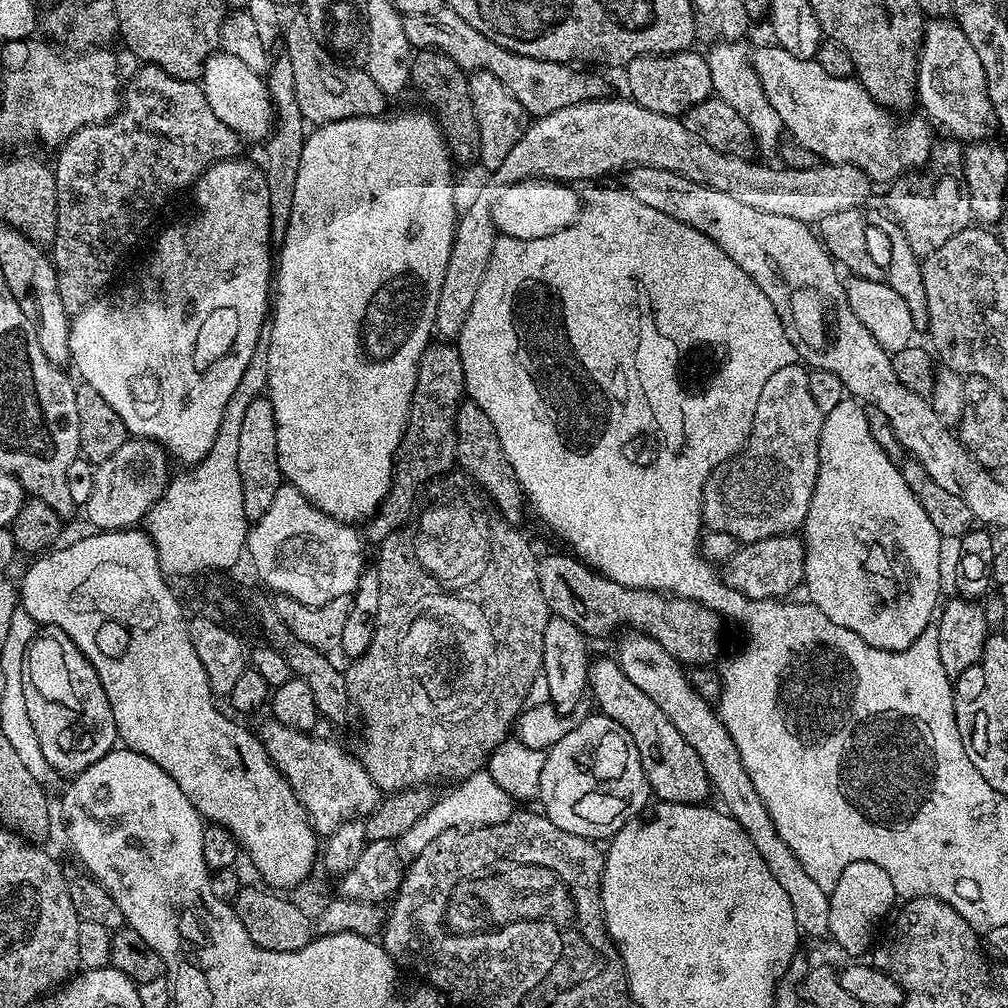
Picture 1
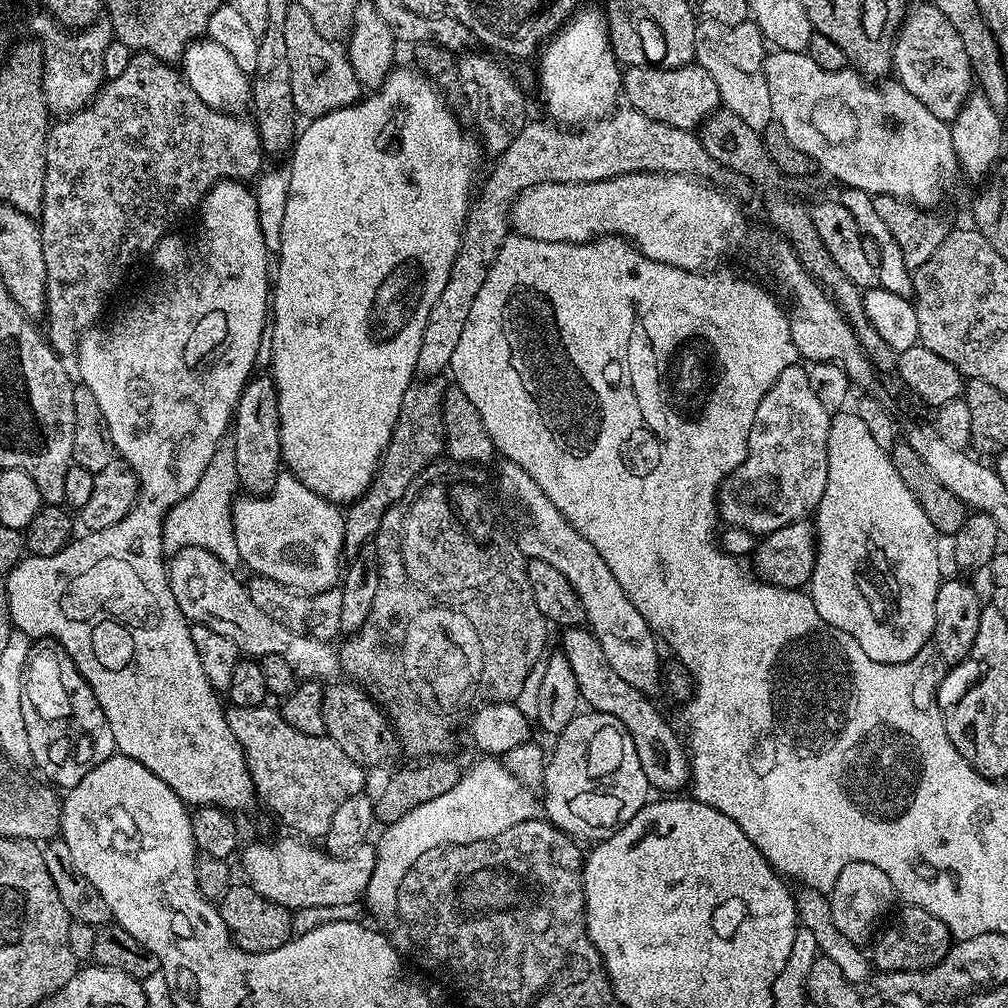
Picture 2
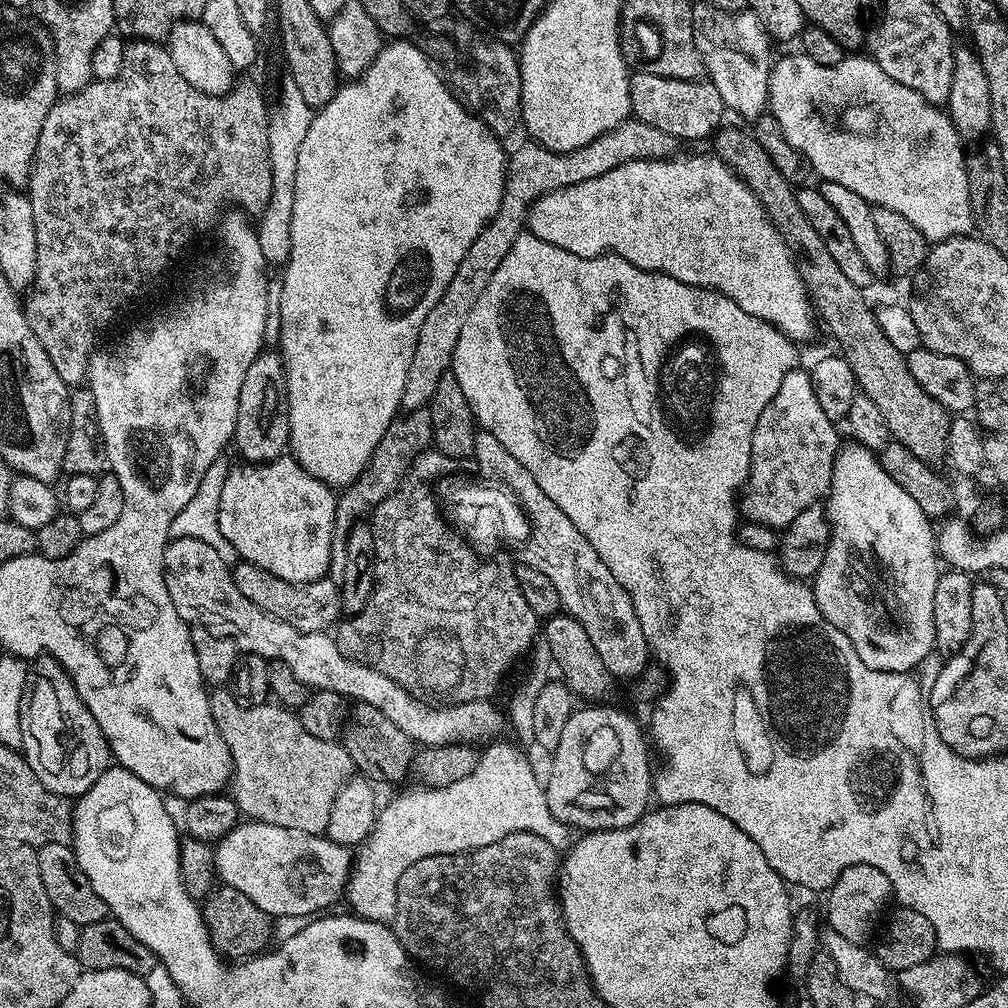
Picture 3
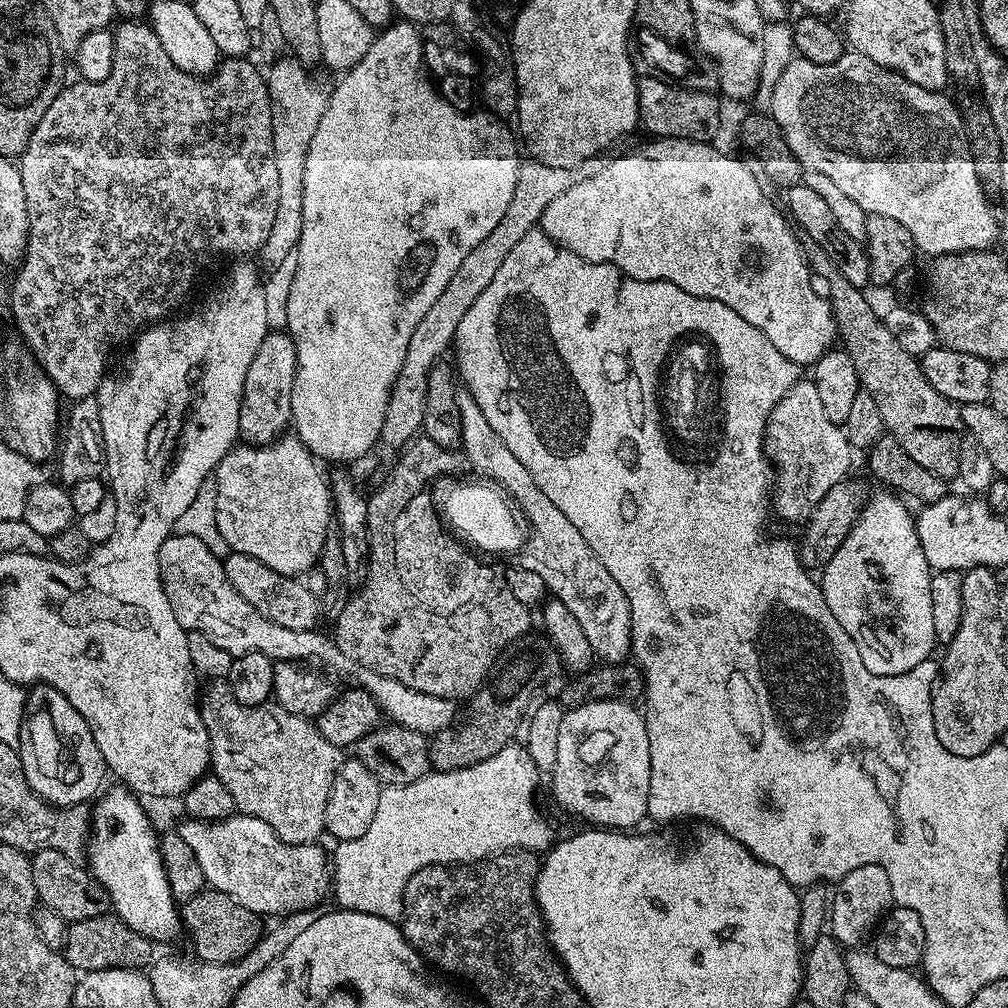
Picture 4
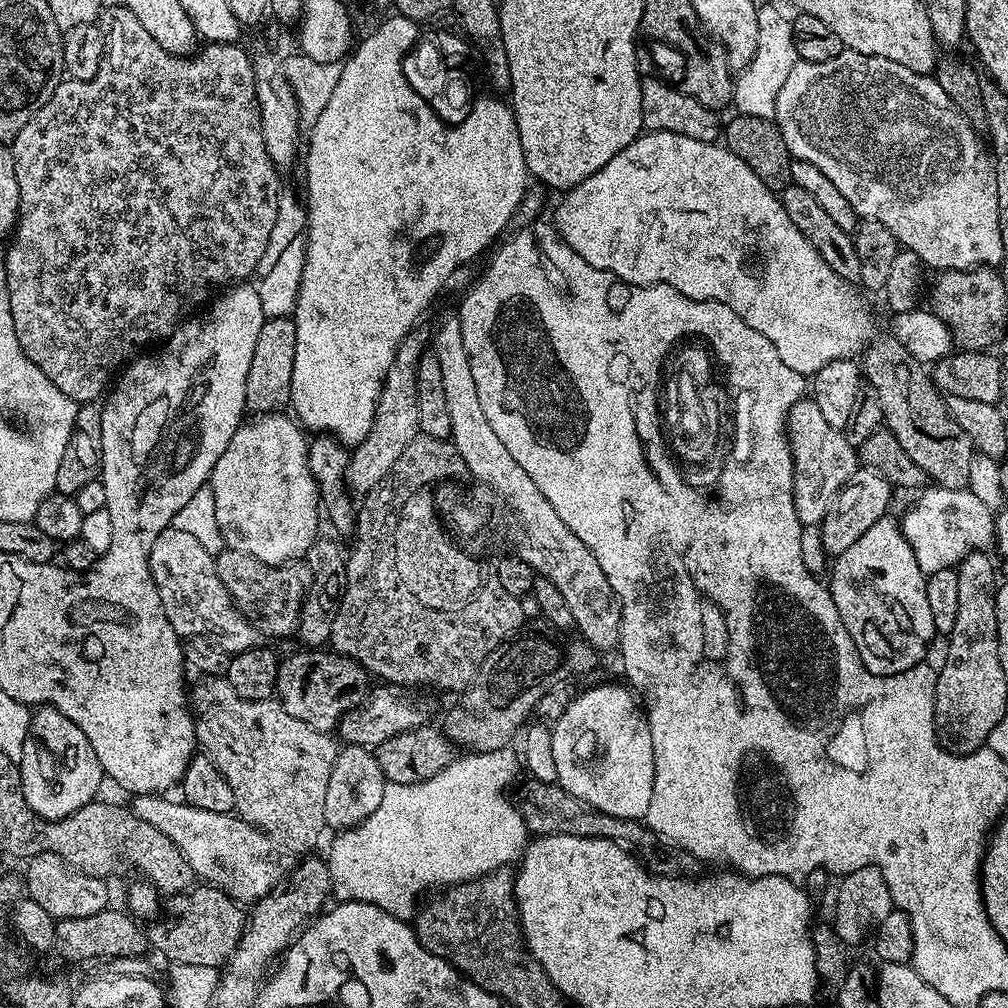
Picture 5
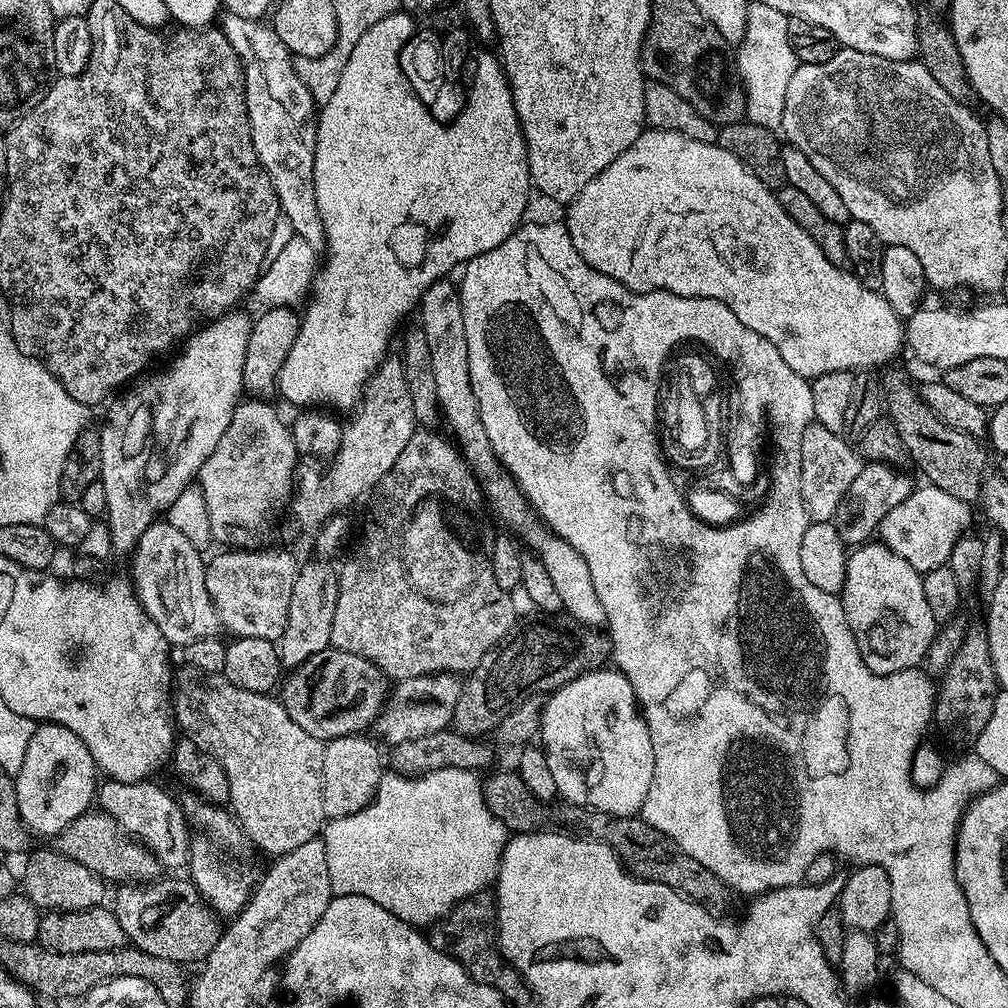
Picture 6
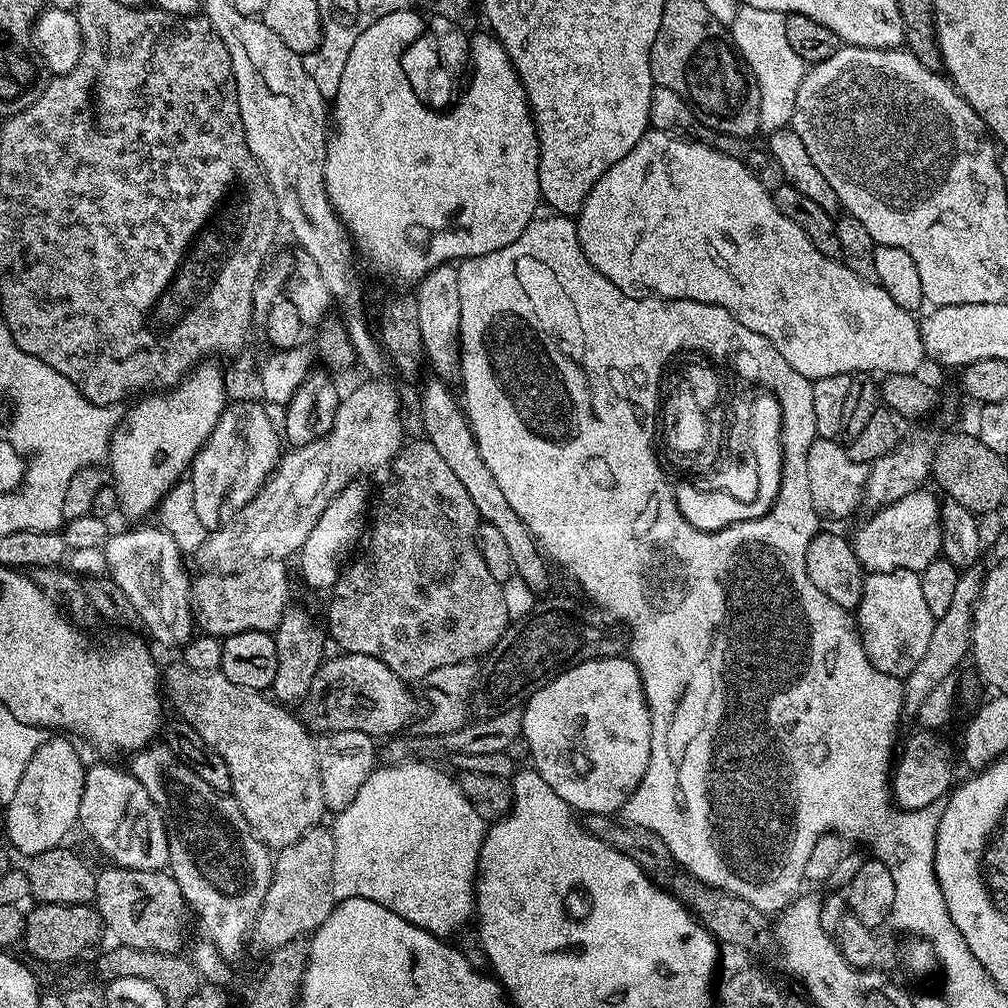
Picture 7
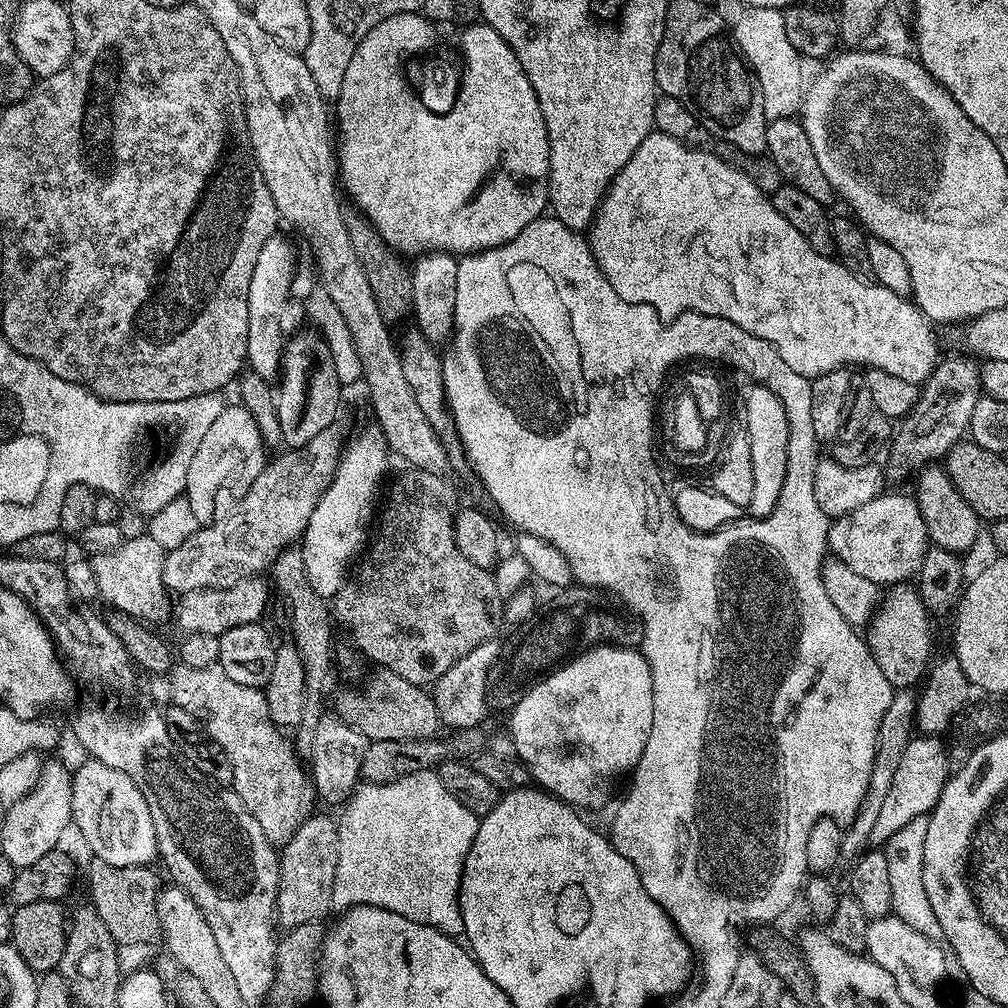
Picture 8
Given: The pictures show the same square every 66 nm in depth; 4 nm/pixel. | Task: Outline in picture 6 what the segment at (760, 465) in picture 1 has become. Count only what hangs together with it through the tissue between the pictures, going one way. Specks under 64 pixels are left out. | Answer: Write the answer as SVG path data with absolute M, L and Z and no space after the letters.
M815 422L806 426L806 432L802 434L802 502L808 511L809 521L831 521L848 495L850 482L858 478L865 466L859 451L847 443L851 444L841 433L826 430L826 426Z

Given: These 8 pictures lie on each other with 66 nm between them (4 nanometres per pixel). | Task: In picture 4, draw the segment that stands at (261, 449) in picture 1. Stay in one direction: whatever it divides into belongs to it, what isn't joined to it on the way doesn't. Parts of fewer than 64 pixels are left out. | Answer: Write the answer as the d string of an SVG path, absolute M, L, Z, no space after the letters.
M269 331L258 346L250 370L246 370L246 386L242 386L242 406L238 414L239 439L246 444L270 444L289 431L292 422L292 391L298 366L294 342L285 331Z

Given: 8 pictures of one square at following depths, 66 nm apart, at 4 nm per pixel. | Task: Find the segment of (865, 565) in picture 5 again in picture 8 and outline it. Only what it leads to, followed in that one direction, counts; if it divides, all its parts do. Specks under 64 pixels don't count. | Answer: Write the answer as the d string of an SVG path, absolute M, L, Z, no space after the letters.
M892 586L887 589L870 622L872 630L867 631L866 639L869 650L874 654L874 662L878 662L878 670L886 674L886 682L890 682L893 689L915 689L915 684L919 685L928 676L930 661L934 656L931 622L930 614L920 601L920 593L915 587Z

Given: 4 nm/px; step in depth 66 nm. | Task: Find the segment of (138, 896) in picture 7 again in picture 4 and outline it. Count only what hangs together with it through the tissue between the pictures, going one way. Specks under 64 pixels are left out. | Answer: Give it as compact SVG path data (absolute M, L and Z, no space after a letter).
M205 890L183 901L182 928L196 947L197 961L206 964L230 964L241 960L260 940L261 917L235 904L229 896L215 890Z

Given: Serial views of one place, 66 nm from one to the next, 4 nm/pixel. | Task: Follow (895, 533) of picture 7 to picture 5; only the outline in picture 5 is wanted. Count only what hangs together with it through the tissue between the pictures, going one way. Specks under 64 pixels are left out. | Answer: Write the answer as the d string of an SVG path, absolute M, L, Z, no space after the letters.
M939 486L925 487L917 496L920 497L909 506L908 513L905 514L904 520L899 521L899 526L906 542L910 544L910 550L914 550L914 558L918 562L918 566L926 574L955 568L969 550L988 550L993 547L994 512L993 509L986 506L986 502L982 502L982 498L977 498L967 488L942 488Z

